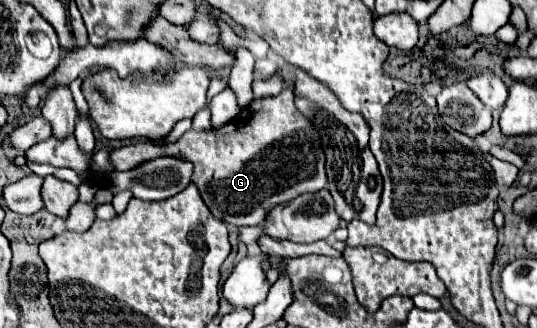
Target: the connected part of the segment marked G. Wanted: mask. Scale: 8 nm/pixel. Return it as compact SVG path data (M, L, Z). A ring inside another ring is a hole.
M285 86L279 96L273 98L261 98L253 100L247 108L239 112L237 118L233 118L229 124L221 128L211 130L187 130L177 142L167 146L155 146L149 142L137 142L123 148L117 148L111 152L111 162L115 170L127 172L135 166L141 166L141 162L149 162L159 156L173 156L181 158L193 164L193 184L199 188L199 194L207 208L213 212L215 218L229 222L237 228L241 226L259 226L265 220L265 214L275 208L277 204L283 204L287 200L293 200L295 196L307 194L307 192L319 192L327 184L325 174L325 154L321 146L321 136L313 128L313 124L307 122L307 118L295 108L293 102L293 86Z

